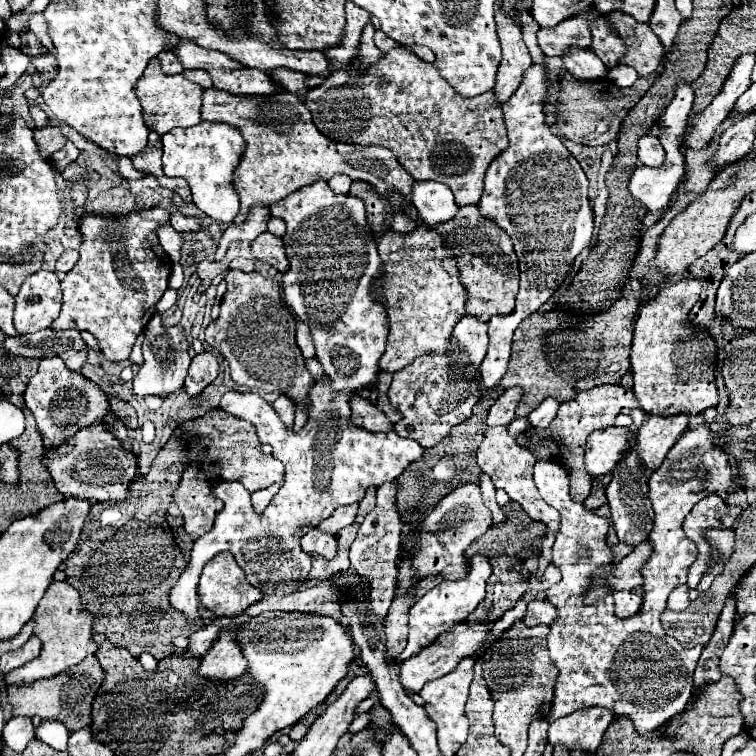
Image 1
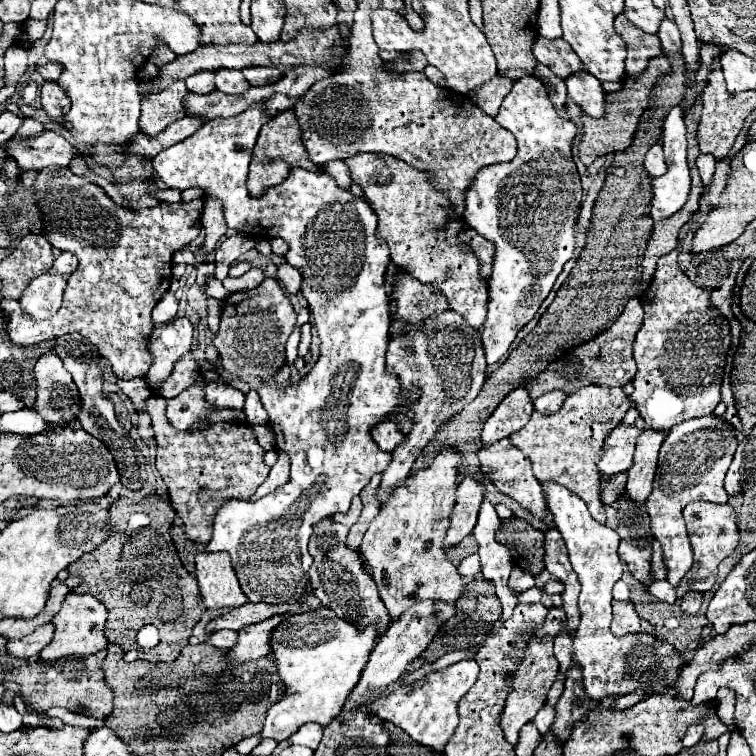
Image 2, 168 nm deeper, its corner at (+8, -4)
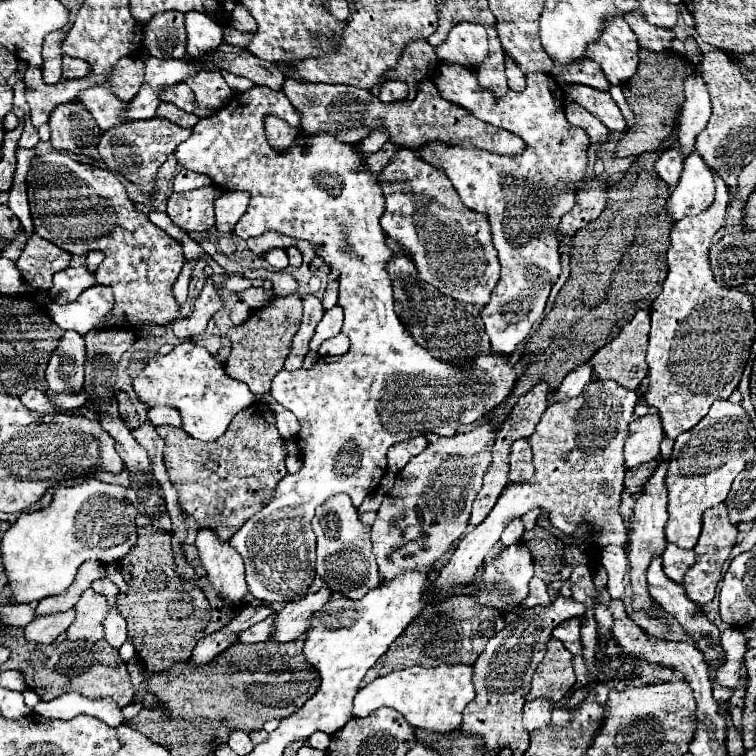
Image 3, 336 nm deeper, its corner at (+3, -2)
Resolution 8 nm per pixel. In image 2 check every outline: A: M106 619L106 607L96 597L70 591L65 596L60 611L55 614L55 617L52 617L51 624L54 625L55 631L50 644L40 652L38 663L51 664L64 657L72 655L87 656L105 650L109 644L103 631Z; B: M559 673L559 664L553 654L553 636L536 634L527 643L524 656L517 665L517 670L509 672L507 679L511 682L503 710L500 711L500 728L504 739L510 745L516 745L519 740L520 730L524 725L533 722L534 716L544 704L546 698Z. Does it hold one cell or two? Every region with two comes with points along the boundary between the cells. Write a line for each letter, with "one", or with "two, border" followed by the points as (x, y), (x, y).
A: one
B: one

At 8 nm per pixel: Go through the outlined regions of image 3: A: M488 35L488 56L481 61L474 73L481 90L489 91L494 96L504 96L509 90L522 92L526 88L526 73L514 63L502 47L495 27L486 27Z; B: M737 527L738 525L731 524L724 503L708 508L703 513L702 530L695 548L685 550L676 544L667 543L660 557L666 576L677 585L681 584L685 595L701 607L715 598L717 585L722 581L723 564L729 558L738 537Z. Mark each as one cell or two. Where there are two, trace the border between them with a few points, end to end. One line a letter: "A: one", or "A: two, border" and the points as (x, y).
A: two, border (505, 54), (503, 59), (504, 71), (506, 83), (510, 89)
B: two, border (691, 549), (694, 551), (695, 562), (684, 574), (682, 585)

